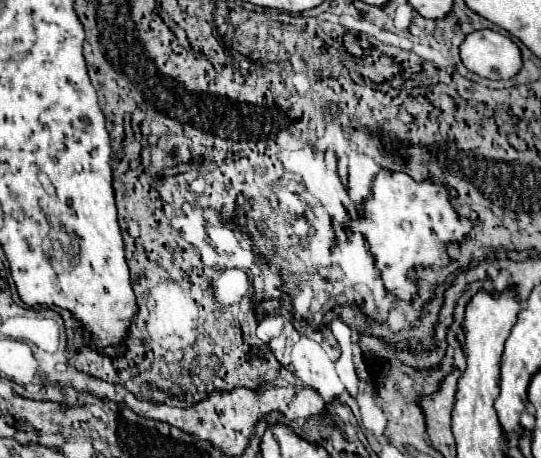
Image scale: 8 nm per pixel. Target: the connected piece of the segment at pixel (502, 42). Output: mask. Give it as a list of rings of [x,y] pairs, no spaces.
[[[483,29],[461,43],[463,65],[487,79],[513,79],[521,67],[519,47],[499,31]]]

